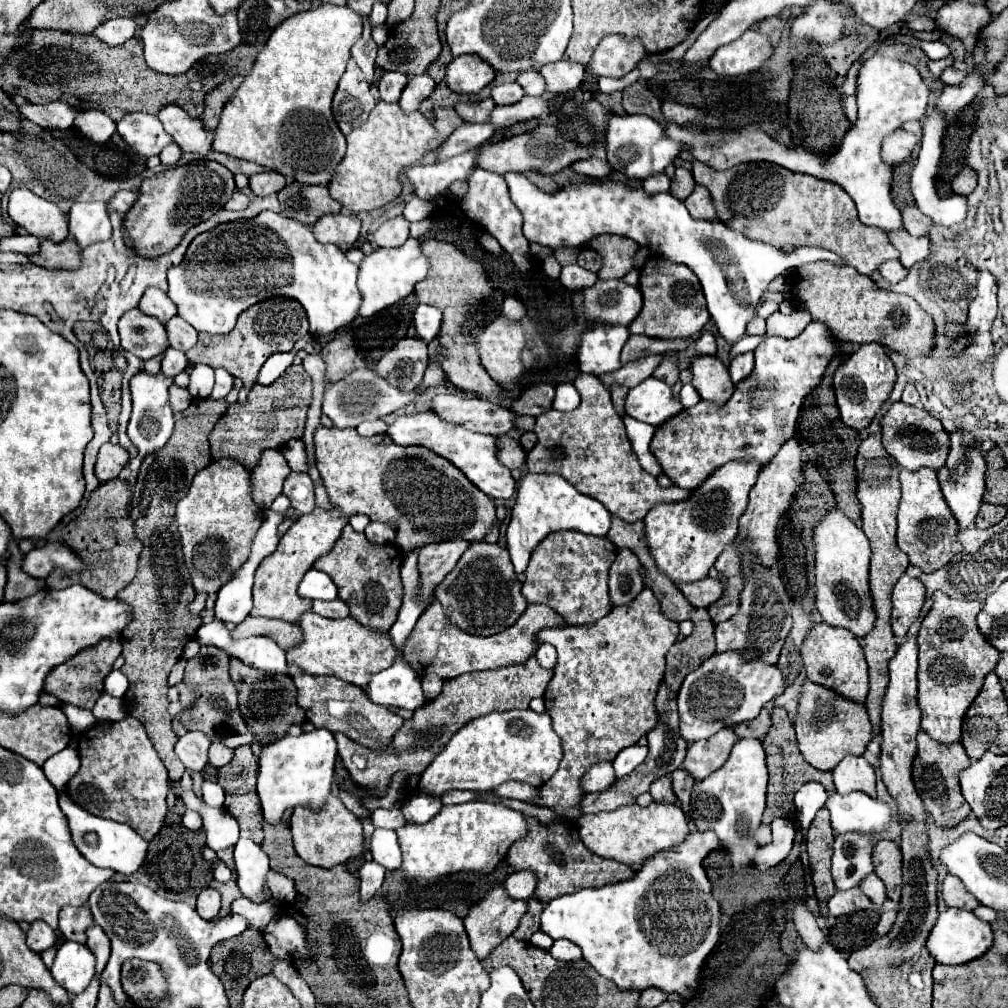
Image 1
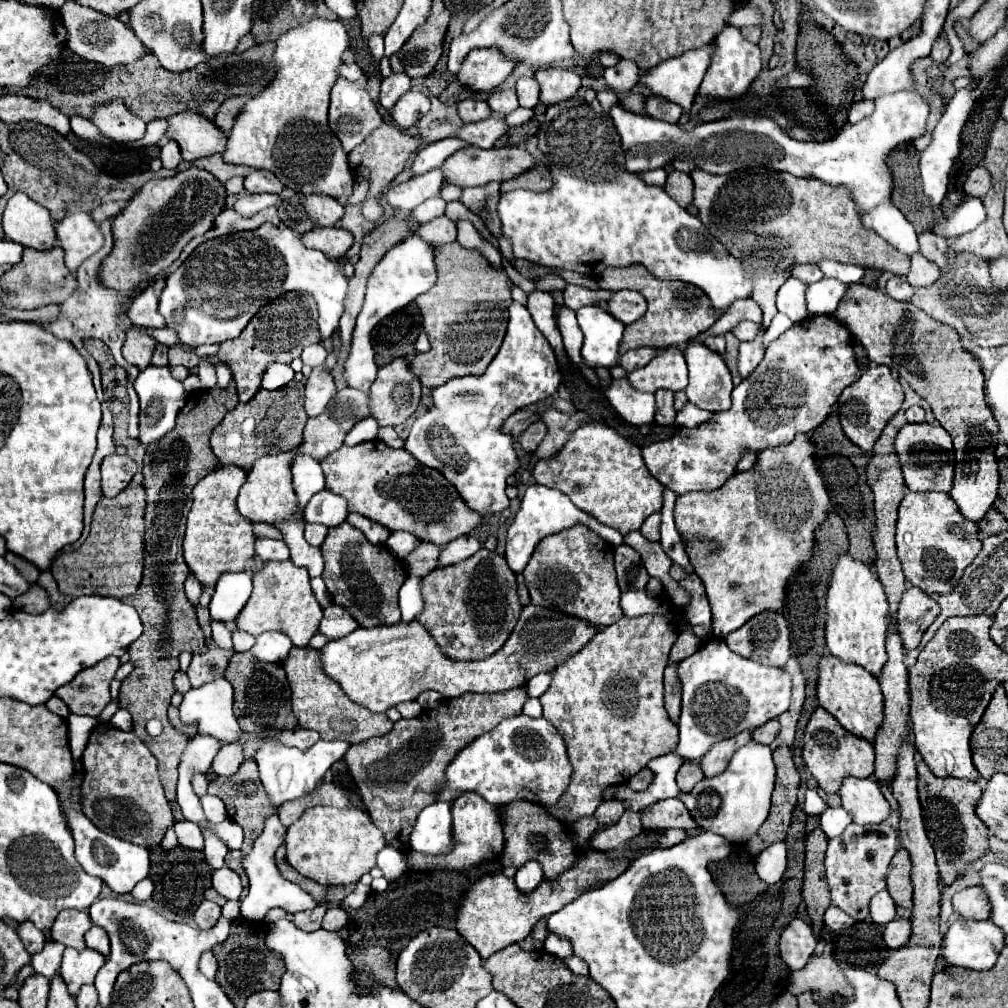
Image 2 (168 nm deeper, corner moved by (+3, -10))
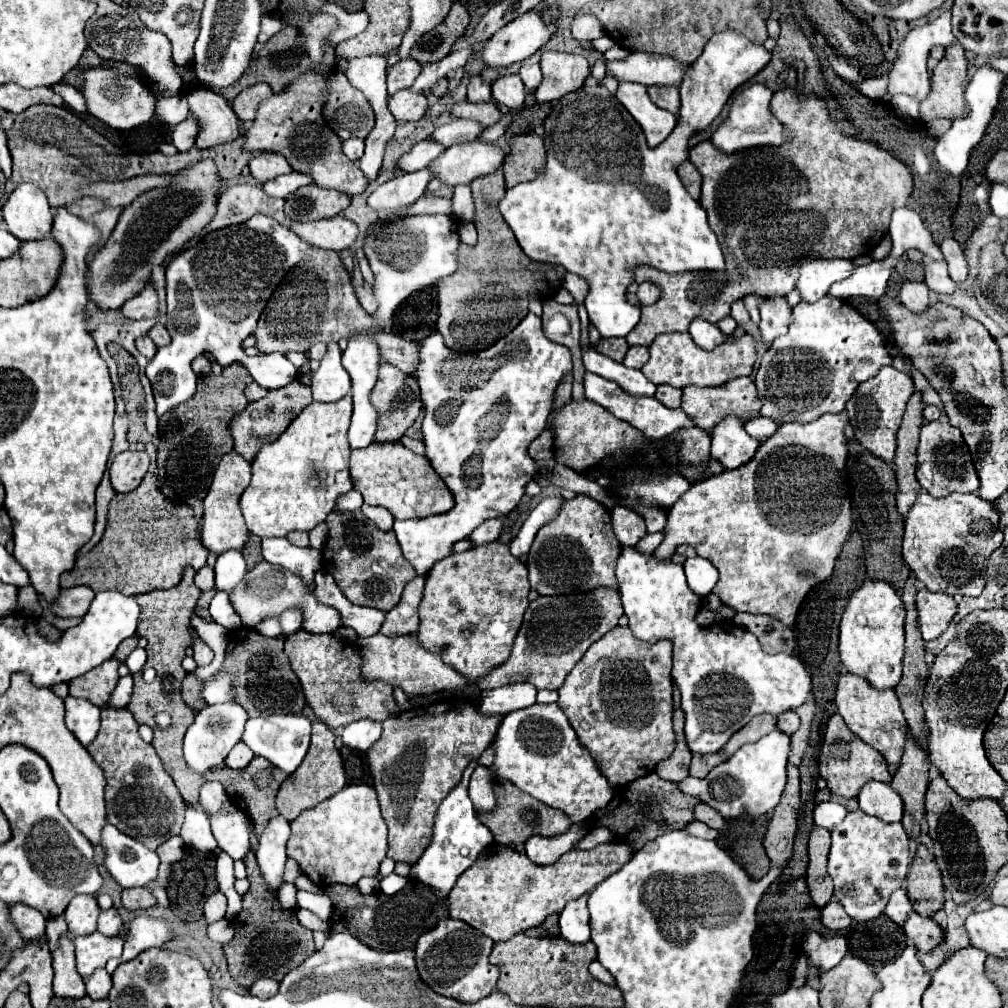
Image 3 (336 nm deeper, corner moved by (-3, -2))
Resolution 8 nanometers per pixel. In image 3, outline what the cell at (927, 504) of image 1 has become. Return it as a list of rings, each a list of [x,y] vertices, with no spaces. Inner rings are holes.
[[[922,490],[906,516],[902,558],[930,592],[944,592],[956,598],[980,596],[986,586],[988,558],[1000,548],[1002,540],[1000,516],[992,502],[976,494],[954,494],[936,500]]]

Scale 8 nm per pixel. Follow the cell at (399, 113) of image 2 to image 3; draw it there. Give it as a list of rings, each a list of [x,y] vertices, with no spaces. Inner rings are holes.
[[[398,90],[398,94],[390,96],[388,108],[394,114],[396,122],[414,122],[420,120],[428,108],[426,96],[418,96],[410,90]]]

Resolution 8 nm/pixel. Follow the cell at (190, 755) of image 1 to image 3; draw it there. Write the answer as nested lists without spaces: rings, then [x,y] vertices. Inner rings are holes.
[[[206,782],[202,786],[202,790],[200,790],[200,802],[198,802],[198,806],[206,814],[214,816],[214,814],[220,814],[220,808],[222,808],[224,800],[226,800],[226,790],[222,788],[222,784],[218,784],[218,782]]]

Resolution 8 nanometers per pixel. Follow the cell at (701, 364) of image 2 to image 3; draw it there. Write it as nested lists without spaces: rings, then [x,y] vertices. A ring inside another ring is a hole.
[[[696,318],[696,320],[690,324],[688,332],[690,332],[692,340],[694,340],[700,348],[704,348],[704,350],[714,350],[718,344],[722,344],[722,338],[726,338],[716,324],[710,324],[710,322],[702,320],[702,318]]]

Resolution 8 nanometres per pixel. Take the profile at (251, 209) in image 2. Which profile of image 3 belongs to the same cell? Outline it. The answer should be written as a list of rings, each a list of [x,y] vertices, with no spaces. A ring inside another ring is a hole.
[[[290,172],[290,174],[284,174],[284,176],[276,176],[274,180],[266,182],[262,188],[268,196],[278,196],[278,198],[286,198],[288,194],[292,194],[294,190],[302,188],[302,186],[308,186],[312,184],[312,176],[308,174],[302,174],[302,172]]]

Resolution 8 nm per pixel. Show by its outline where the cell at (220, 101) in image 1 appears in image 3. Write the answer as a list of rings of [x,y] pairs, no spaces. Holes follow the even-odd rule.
[[[264,82],[254,84],[254,86],[242,90],[242,92],[234,98],[232,108],[234,108],[234,112],[238,114],[238,118],[240,118],[242,122],[254,120],[254,118],[256,118],[258,104],[260,104],[262,100],[270,98],[272,94],[274,94],[274,92],[272,92],[272,88],[270,88],[268,84],[264,84]]]

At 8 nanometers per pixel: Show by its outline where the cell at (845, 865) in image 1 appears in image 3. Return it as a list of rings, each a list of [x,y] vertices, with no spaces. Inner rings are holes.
[[[848,812],[846,818],[832,830],[832,848],[828,858],[828,874],[834,880],[834,900],[838,900],[846,914],[858,922],[878,918],[890,894],[904,886],[910,854],[908,836],[902,824],[882,824],[882,820],[860,812]]]

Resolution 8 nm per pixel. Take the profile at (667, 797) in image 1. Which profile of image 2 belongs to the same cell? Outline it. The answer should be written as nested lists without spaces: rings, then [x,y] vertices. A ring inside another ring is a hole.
[[[666,798],[658,800],[650,806],[646,816],[642,818],[642,824],[646,830],[656,830],[656,828],[682,828],[682,830],[692,830],[696,828],[696,822],[692,820],[690,812],[684,808],[684,804],[678,798]]]

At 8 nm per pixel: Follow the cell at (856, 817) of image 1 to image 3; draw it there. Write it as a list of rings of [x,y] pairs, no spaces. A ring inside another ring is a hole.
[[[820,802],[814,808],[814,822],[826,830],[832,830],[836,824],[844,820],[846,814],[848,810],[838,802]]]

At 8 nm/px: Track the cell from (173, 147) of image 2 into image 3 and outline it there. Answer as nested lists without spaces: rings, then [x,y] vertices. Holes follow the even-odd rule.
[[[188,116],[186,120],[182,120],[174,128],[174,132],[172,132],[172,144],[178,148],[178,152],[190,150],[194,146],[198,130],[200,130],[200,124],[198,124],[198,118],[196,116]]]

